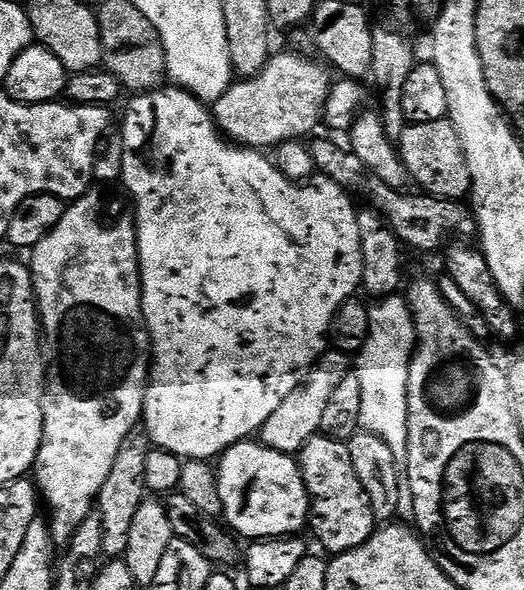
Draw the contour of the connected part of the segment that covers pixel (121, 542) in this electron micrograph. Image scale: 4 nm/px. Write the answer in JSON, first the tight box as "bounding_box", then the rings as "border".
{"bounding_box":[95,430,151,558],"border":[[[134,430],[131,434],[127,434],[127,438],[123,438],[123,446],[119,446],[119,454],[115,454],[115,466],[111,466],[111,474],[107,474],[107,482],[103,482],[103,490],[97,496],[95,512],[102,522],[102,550],[106,557],[121,558],[127,550],[131,521],[135,518],[141,503],[147,498],[143,466],[147,462],[150,450],[151,441],[148,432]]]}

